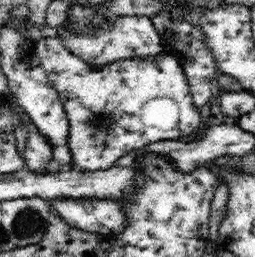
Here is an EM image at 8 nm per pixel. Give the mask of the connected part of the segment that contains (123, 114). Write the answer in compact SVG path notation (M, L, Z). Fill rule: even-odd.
M42 37L35 42L35 56L39 59L42 69L46 71L52 86L58 91L62 106L66 111L69 120L69 152L72 152L73 162L71 168L96 172L96 170L108 170L114 166L114 162L130 151L141 149L146 145L168 140L190 139L193 132L200 126L200 113L198 107L194 104L191 95L190 85L181 63L173 55L162 55L160 60L121 60L120 63L111 64L106 68L91 67L84 63L78 56L75 56L68 47L62 43L58 37Z

